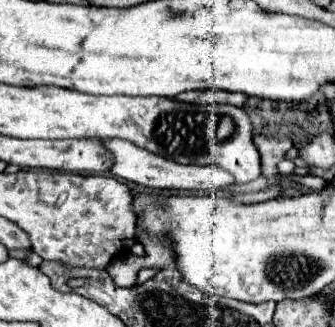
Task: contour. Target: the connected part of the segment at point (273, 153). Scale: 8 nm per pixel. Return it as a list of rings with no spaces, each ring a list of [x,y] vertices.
[[[259,138],[253,142],[261,154],[261,170],[265,176],[277,174],[275,164],[283,160],[283,154],[293,146],[289,138]]]

